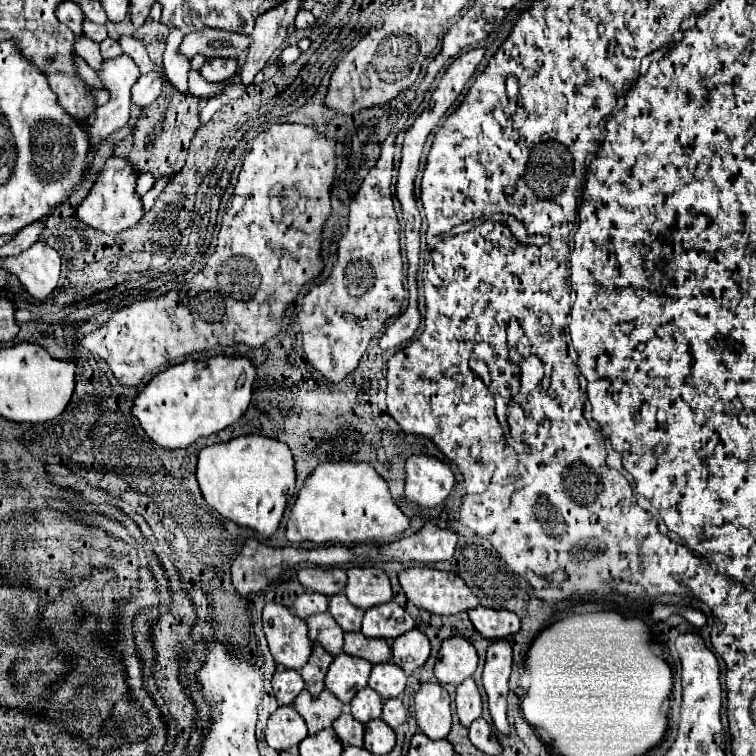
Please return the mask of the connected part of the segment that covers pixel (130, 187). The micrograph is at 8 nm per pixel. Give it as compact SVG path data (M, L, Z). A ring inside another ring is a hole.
M117 154L107 158L107 162L99 170L97 180L95 180L93 188L89 190L87 198L79 204L77 218L105 234L119 234L119 232L135 226L143 218L143 200L135 192L137 176L139 176L137 170L133 168L133 164L127 158L117 156Z

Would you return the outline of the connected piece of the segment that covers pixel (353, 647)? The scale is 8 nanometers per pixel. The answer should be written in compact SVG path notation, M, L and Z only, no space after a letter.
M347 632L343 652L349 656L365 658L371 664L381 664L391 660L391 646L383 638L365 638L361 632Z

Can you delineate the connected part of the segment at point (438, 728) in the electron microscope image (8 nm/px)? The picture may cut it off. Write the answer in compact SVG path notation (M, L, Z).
M425 682L413 698L419 730L431 740L447 738L451 730L451 700L449 692L439 682Z

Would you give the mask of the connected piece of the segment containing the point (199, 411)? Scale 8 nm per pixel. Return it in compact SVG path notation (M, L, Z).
M213 356L209 362L175 364L167 370L159 372L139 392L139 396L133 400L131 412L139 420L145 434L155 444L159 444L163 448L187 448L197 438L211 436L211 434L231 426L233 422L237 422L245 414L245 410L251 402L251 388L253 388L253 380L255 380L255 374L257 374L255 370L257 368L247 358L241 358L241 356Z

